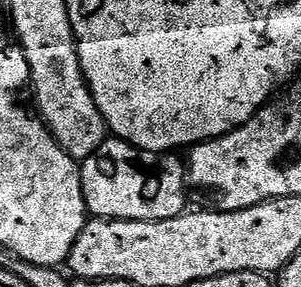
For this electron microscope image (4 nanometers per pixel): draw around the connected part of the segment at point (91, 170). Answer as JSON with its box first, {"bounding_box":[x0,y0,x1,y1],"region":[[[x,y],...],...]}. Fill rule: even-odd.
{"bounding_box":[82,144,190,220],"region":[[[102,144],[82,161],[82,194],[89,213],[105,220],[169,220],[184,215],[190,193],[185,161],[170,154],[162,161],[151,161],[147,167],[138,166],[133,151],[124,144]]]}

